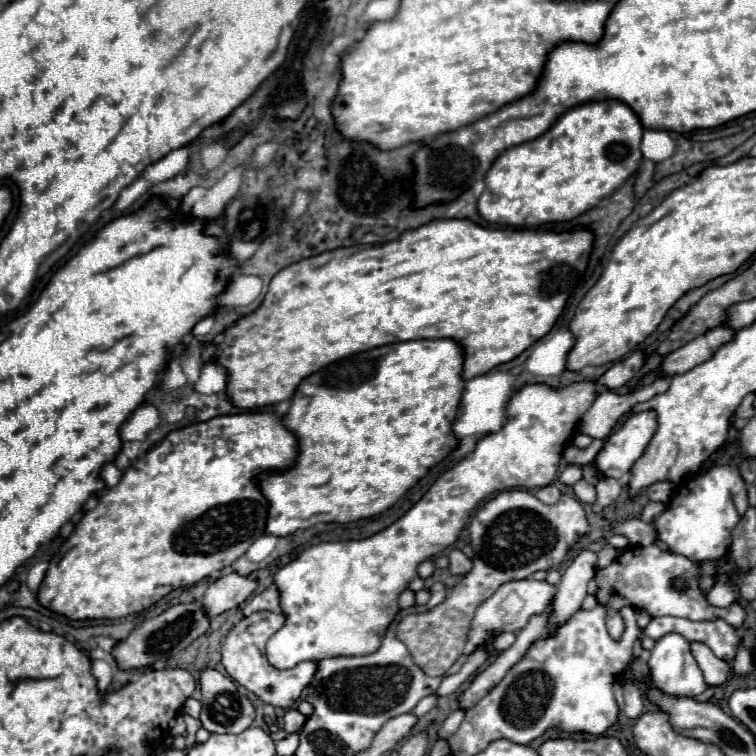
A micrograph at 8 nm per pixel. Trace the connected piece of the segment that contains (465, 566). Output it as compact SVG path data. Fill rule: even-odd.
M452 550L450 554L448 554L448 558L450 558L450 572L452 574L466 574L466 572L470 572L470 568L472 568L472 560L462 552L462 550Z

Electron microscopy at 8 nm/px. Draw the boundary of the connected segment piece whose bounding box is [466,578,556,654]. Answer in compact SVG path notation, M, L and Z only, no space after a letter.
M532 578L524 580L512 580L502 584L488 600L484 600L474 614L474 620L470 624L470 634L468 634L468 644L466 644L466 654L474 652L488 636L498 636L504 632L518 632L526 626L528 618L534 614L540 614L546 610L550 600L554 598L556 588L548 582L536 582Z

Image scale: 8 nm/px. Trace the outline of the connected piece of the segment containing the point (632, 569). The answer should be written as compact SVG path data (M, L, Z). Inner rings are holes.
M632 546L620 552L620 556L604 570L598 570L596 574L598 590L596 598L600 604L608 608L608 614L618 612L622 606L646 610L650 616L680 616L688 620L714 620L722 618L732 626L742 626L744 622L744 608L734 602L728 608L714 608L706 602L706 596L698 588L698 568L692 560L670 554L658 546ZM672 578L684 578L686 590L676 590Z

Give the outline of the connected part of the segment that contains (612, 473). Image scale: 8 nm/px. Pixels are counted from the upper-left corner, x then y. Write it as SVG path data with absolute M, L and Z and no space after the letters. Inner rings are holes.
M652 410L638 412L638 414L630 416L618 432L614 432L612 436L606 438L604 448L602 448L602 450L598 452L598 456L596 456L596 468L598 468L604 476L610 476L610 478L622 478L624 474L628 474L630 468L632 468L632 464L642 456L642 452L646 450L648 442L652 440L652 436L654 436L654 432L656 432L656 426L658 426L658 422L656 422L656 412L652 412Z

